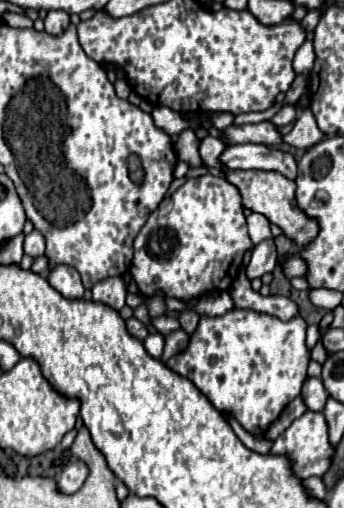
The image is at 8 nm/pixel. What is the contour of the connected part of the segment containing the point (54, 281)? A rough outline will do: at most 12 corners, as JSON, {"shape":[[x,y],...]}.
{"shape":[[57,266],[47,282],[67,300],[83,298],[81,276],[71,266]]}

